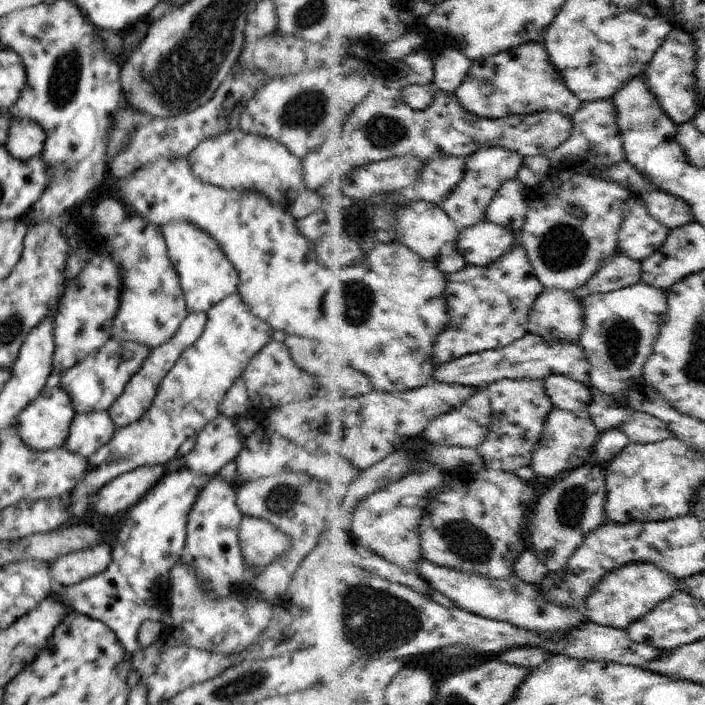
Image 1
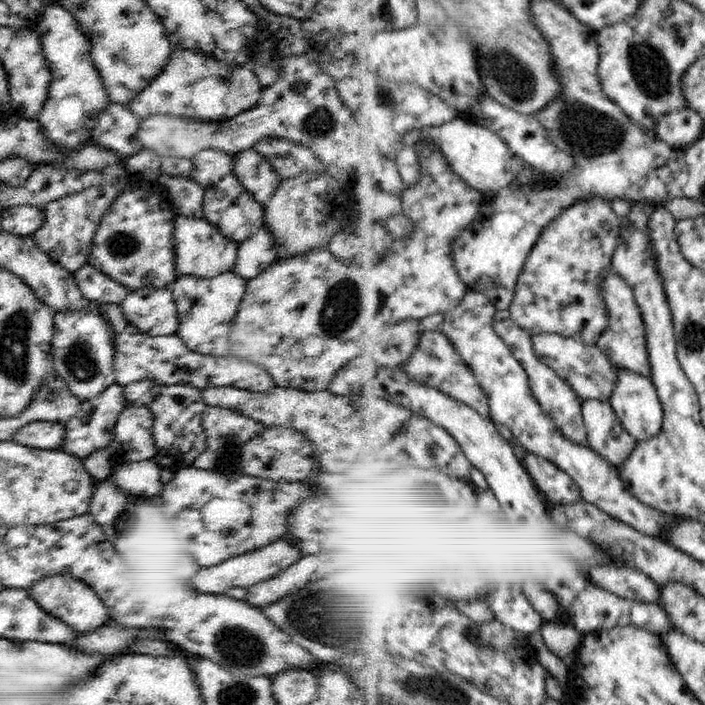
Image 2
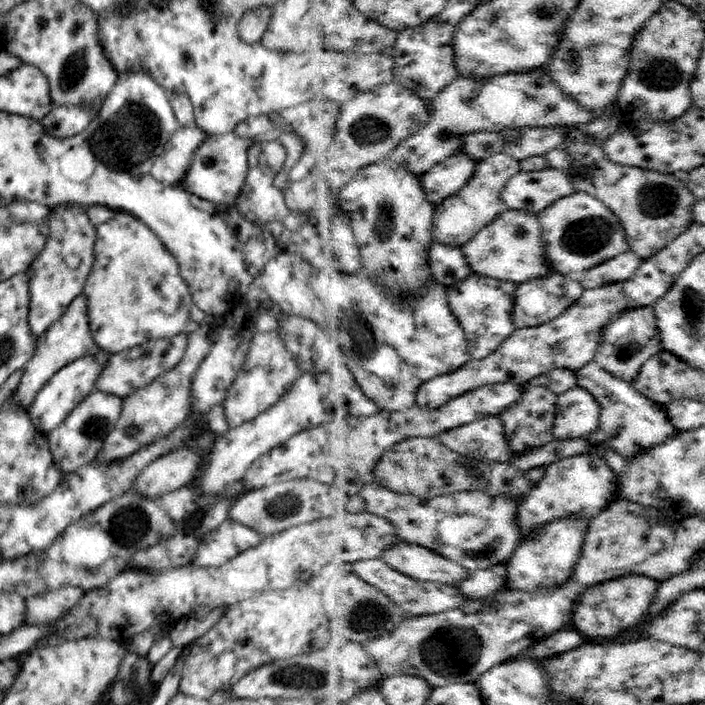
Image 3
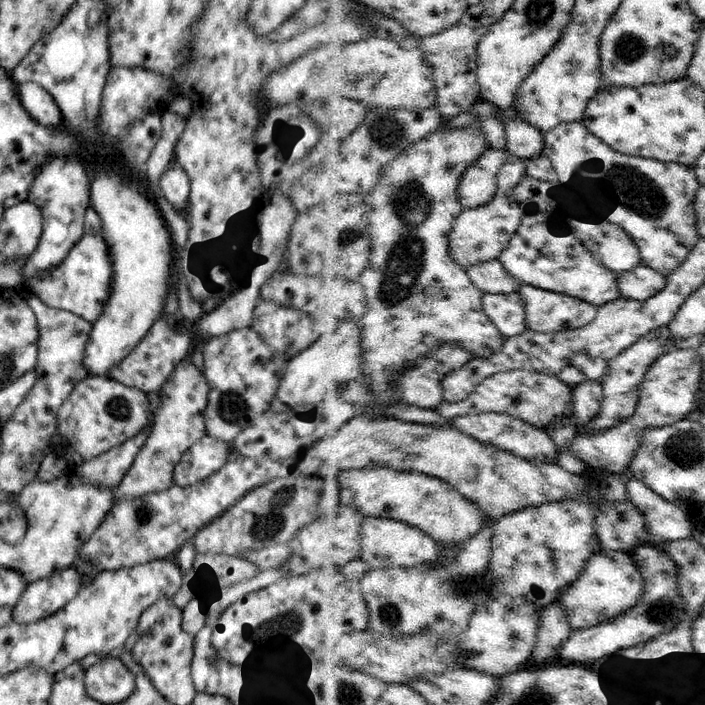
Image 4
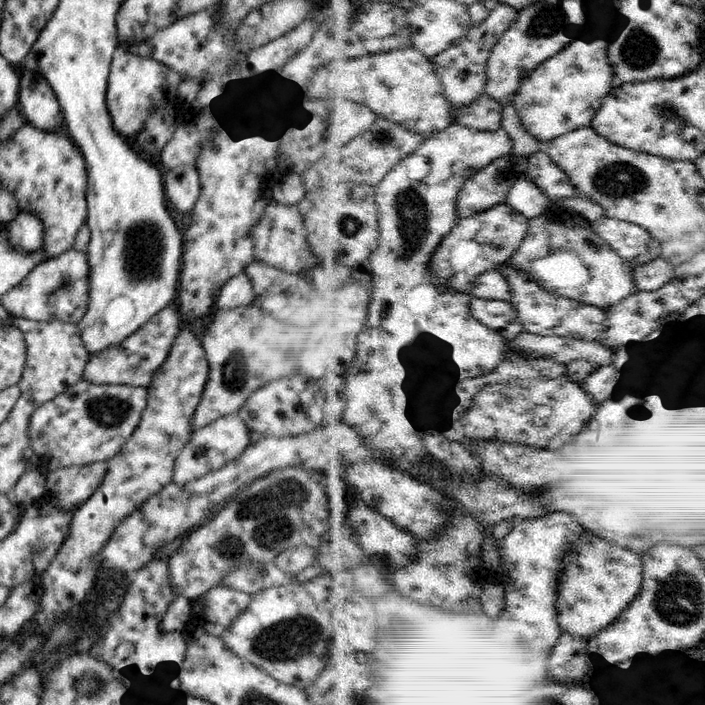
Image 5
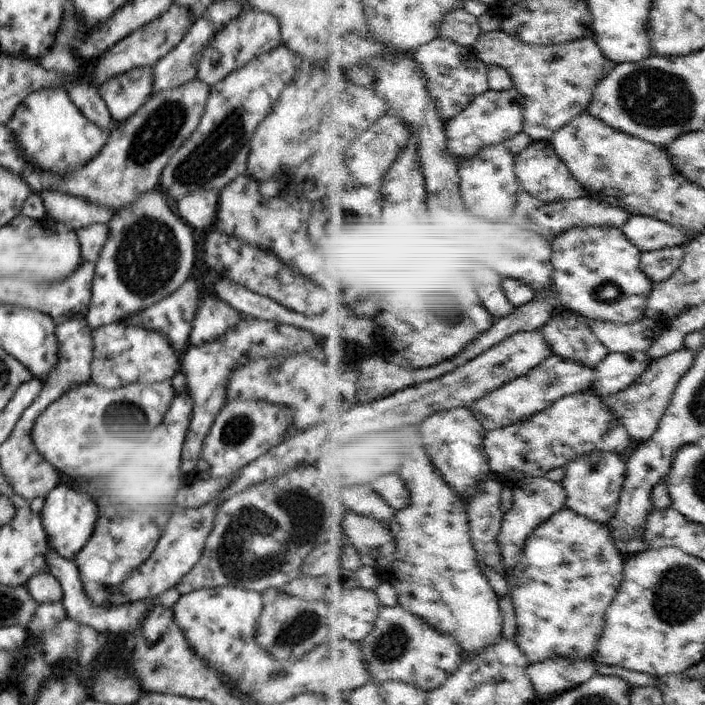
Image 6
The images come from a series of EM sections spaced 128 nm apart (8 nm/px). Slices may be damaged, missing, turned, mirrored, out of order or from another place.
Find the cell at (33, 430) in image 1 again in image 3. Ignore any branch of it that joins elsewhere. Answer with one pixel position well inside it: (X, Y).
(64, 391)

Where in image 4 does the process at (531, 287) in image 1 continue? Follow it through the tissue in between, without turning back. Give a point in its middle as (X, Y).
(508, 311)

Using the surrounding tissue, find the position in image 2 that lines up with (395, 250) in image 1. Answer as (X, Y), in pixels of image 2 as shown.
(309, 249)

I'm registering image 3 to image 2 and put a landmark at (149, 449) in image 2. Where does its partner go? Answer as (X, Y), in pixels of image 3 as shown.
(551, 442)

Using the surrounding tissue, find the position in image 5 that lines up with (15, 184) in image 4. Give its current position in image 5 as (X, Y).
(8, 189)

